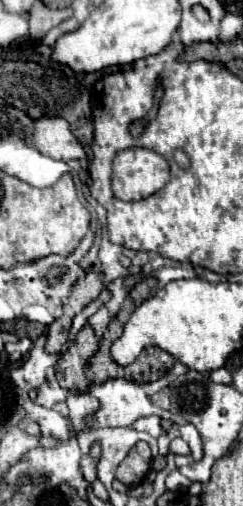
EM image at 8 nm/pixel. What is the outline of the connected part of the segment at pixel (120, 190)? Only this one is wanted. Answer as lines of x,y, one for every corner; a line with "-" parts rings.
127,148
115,156
113,192
119,200
141,200
169,182
167,160
149,148

